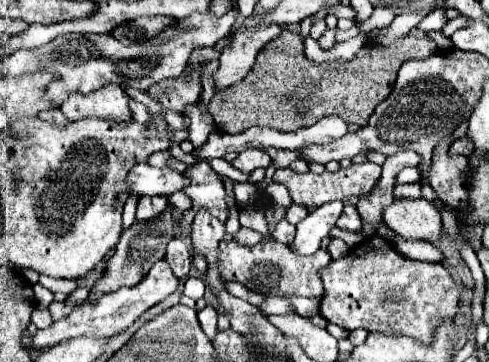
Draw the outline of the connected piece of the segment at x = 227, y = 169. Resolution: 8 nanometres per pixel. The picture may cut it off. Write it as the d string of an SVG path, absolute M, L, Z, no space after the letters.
M211 159L209 165L213 167L213 171L217 171L223 177L229 177L229 179L235 179L235 181L249 181L247 175L243 175L241 171L237 171L235 167L231 167L225 159Z

